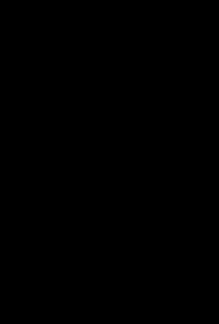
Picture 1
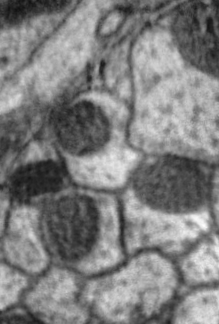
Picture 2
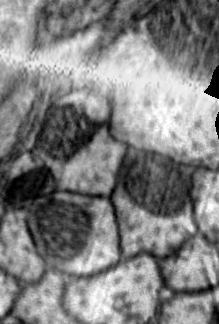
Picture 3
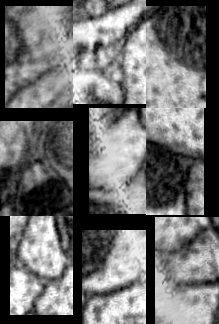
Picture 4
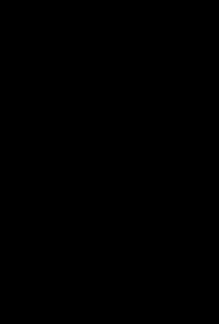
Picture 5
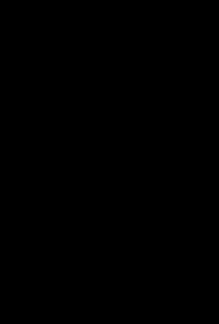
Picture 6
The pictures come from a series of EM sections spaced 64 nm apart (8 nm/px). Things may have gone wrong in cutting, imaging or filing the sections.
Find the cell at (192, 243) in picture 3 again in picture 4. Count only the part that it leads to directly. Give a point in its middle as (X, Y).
(209, 259)

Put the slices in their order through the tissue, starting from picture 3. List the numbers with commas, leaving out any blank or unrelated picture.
3, 4, 2

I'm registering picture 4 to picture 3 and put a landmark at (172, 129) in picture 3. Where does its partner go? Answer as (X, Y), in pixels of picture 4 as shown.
(172, 120)

